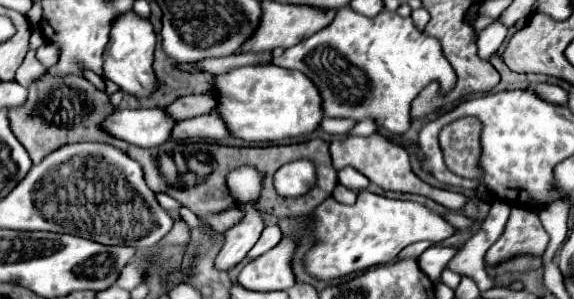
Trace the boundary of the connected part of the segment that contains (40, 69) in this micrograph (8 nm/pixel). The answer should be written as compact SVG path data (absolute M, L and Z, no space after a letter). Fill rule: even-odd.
M32 49L28 51L24 63L16 71L16 79L36 79L38 81L38 79L42 79L46 75L46 67L34 57L34 53L36 51L32 51Z

